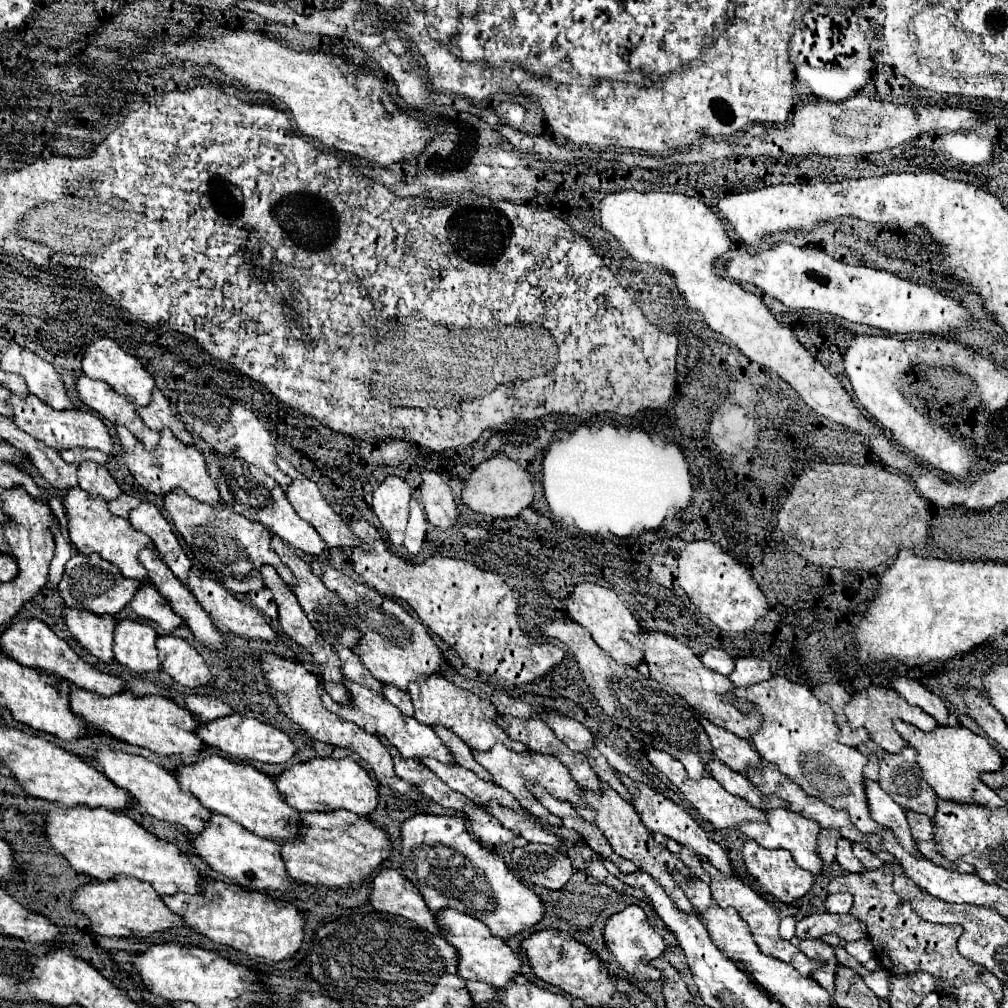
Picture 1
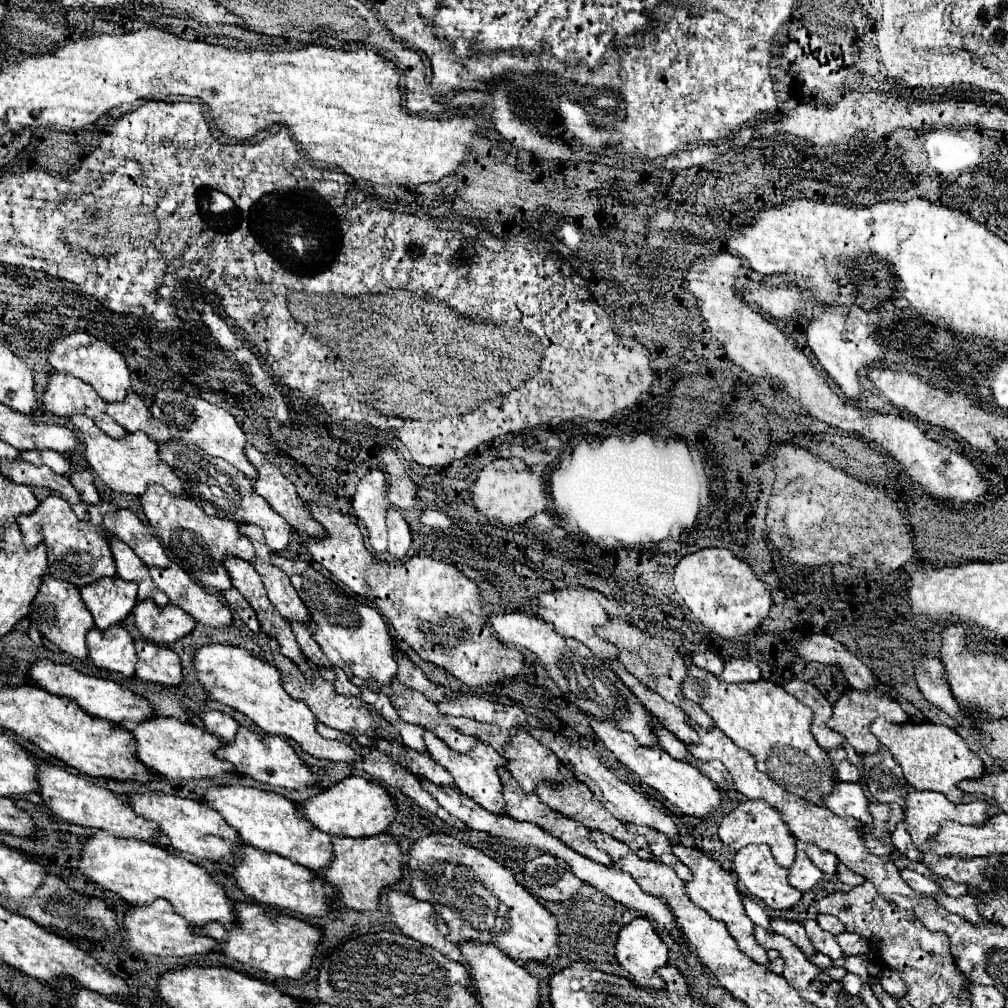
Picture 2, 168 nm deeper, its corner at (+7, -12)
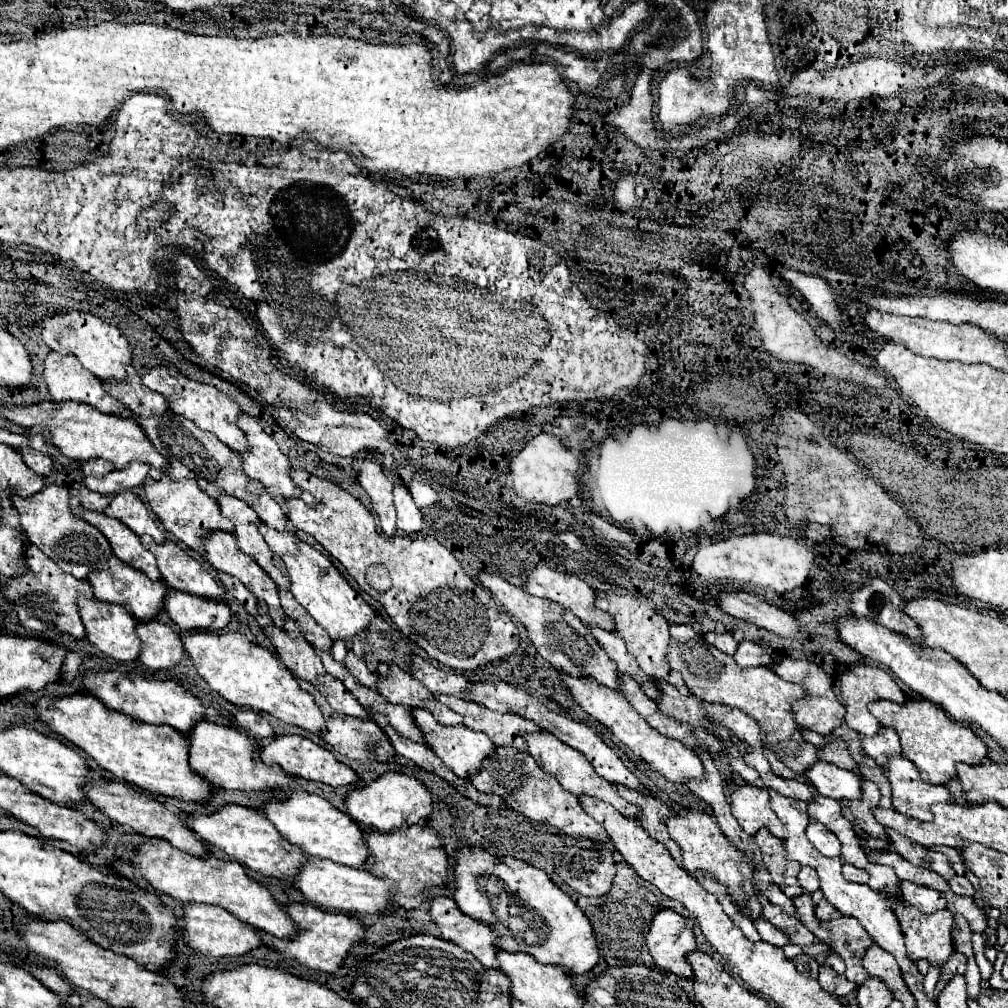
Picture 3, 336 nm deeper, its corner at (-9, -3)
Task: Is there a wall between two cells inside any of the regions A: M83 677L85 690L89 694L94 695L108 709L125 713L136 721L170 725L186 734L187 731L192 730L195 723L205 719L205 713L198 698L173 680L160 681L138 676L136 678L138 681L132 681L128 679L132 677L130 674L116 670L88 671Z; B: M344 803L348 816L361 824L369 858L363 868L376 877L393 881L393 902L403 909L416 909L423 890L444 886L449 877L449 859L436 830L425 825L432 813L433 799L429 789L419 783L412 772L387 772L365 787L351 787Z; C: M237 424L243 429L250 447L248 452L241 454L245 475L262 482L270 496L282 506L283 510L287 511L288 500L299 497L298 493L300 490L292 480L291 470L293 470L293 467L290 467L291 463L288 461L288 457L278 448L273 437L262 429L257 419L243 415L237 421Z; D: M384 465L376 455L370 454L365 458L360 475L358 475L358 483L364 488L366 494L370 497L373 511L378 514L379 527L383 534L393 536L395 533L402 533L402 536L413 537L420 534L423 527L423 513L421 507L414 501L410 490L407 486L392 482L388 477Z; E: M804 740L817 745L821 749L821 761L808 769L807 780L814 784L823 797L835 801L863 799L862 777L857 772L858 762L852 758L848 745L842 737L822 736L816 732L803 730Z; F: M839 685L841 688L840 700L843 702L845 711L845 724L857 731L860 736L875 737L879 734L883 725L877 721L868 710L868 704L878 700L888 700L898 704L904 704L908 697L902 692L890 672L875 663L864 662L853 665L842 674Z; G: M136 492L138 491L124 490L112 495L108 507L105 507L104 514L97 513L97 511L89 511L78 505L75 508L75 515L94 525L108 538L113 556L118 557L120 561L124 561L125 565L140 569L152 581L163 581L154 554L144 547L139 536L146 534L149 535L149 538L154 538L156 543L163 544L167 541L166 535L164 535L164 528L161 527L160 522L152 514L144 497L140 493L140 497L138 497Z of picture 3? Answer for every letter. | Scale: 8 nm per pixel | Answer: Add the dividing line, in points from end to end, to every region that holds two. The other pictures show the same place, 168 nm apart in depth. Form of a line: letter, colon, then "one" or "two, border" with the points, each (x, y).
A: one
B: two, border (423, 821), (403, 825), (388, 832), (364, 829)
C: one
D: two, border (396, 483), (392, 489), (392, 502), (396, 514), (397, 532)
E: two, border (821, 760), (838, 766), (855, 771)
F: one
G: two, border (104, 514), (117, 518), (135, 534), (139, 535)

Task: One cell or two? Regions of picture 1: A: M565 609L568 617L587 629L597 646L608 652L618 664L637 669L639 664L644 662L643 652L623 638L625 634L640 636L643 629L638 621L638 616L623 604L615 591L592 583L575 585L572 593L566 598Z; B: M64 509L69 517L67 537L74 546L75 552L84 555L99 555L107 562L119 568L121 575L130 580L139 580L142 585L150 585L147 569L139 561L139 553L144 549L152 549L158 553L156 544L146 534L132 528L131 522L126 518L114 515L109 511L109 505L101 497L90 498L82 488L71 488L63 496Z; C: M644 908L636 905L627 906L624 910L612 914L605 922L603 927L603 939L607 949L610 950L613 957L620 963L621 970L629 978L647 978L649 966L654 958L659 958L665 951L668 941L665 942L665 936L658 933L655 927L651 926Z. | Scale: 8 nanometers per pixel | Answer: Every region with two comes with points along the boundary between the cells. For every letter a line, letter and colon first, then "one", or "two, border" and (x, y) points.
A: one
B: one
C: one

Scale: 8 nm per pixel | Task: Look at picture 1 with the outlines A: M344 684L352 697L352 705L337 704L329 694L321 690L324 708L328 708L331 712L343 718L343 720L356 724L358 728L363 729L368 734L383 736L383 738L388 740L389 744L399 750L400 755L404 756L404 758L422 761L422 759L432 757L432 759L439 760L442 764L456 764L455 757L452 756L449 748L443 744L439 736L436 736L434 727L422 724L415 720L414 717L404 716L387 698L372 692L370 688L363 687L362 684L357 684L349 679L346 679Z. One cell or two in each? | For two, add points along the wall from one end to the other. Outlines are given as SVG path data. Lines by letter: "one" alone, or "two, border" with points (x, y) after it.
A: one

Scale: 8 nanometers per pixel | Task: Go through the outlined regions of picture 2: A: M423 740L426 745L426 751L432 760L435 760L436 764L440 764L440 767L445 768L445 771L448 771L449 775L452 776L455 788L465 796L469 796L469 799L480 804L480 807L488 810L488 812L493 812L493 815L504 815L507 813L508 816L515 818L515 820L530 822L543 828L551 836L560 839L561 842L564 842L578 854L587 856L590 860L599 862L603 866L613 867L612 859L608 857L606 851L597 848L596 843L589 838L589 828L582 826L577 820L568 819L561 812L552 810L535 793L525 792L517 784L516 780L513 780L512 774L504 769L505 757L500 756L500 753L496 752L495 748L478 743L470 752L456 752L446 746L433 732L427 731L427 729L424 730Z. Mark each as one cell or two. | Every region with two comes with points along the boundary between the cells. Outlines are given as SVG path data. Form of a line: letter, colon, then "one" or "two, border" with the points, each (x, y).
A: two, border (502, 767), (497, 770), (503, 801), (502, 809), (505, 812)

